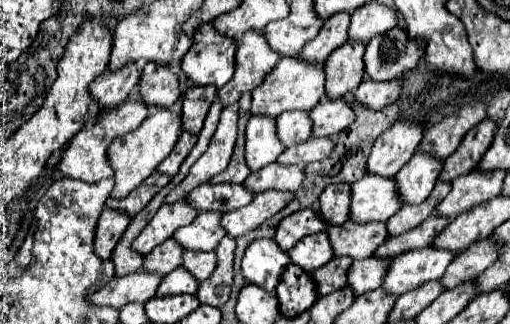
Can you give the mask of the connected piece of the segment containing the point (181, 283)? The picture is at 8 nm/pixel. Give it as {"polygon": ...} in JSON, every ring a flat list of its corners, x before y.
{"polygon":[[178,267,172,273,162,277,162,283,160,283,158,291,156,291,156,297,196,293,196,289,198,289,198,281,184,267]]}

